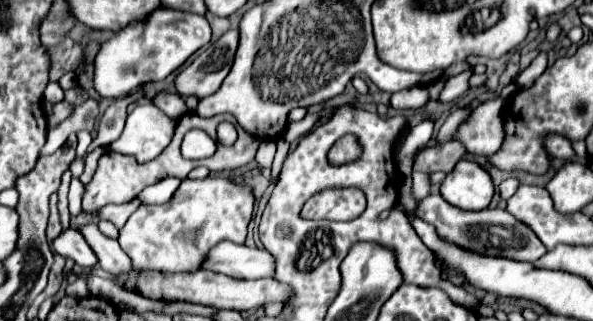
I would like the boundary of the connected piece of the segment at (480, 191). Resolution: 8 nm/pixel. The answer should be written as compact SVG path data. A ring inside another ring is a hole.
M461 159L441 183L441 197L465 211L481 211L489 207L495 193L491 175L471 159Z

